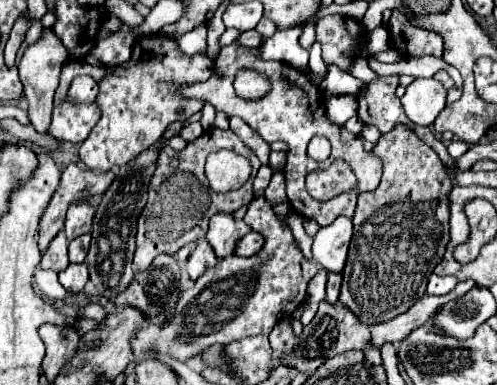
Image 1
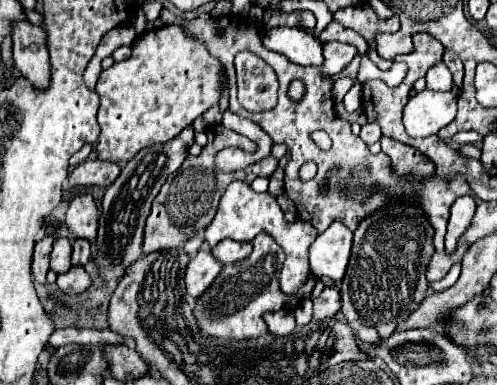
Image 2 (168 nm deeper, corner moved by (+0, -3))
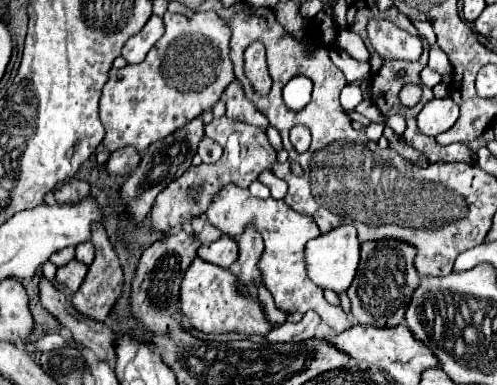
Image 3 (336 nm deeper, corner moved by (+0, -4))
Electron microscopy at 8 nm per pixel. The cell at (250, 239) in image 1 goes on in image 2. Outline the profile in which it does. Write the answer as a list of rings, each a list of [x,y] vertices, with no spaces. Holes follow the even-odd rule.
[[[221,240],[215,248],[211,248],[211,254],[221,260],[223,264],[233,264],[249,256],[253,246],[249,242],[235,242],[235,240]]]

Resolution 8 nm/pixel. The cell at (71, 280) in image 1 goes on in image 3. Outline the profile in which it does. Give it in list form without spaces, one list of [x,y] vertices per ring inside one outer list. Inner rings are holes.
[[[73,259],[65,267],[57,269],[57,277],[55,279],[57,279],[59,285],[63,285],[63,287],[67,287],[67,289],[71,289],[75,293],[81,287],[85,275],[87,275],[87,265],[79,263],[77,259]]]

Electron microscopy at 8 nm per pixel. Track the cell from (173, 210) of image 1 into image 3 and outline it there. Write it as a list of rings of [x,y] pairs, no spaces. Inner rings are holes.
[[[213,119],[207,127],[205,127],[205,133],[209,137],[213,137],[223,149],[225,149],[225,143],[227,143],[227,137],[231,131],[241,131],[241,145],[239,145],[239,163],[231,163],[231,159],[227,157],[227,151],[223,153],[223,157],[213,163],[213,165],[191,165],[181,177],[177,177],[175,181],[171,181],[155,199],[155,205],[151,209],[151,229],[153,231],[159,231],[159,233],[171,233],[171,231],[177,231],[181,227],[183,221],[191,221],[199,215],[203,215],[209,205],[213,203],[213,197],[227,185],[227,183],[233,183],[237,187],[249,187],[263,171],[271,169],[273,163],[277,161],[277,153],[273,151],[273,147],[269,145],[267,141],[267,135],[263,131],[257,131],[257,127],[249,127],[245,123],[237,123],[237,121],[229,121],[229,119]]]

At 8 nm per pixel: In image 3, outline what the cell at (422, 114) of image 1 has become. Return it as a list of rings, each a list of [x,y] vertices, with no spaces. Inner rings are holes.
[[[451,97],[431,99],[417,115],[417,129],[423,135],[439,135],[453,127],[459,117],[459,107]]]

